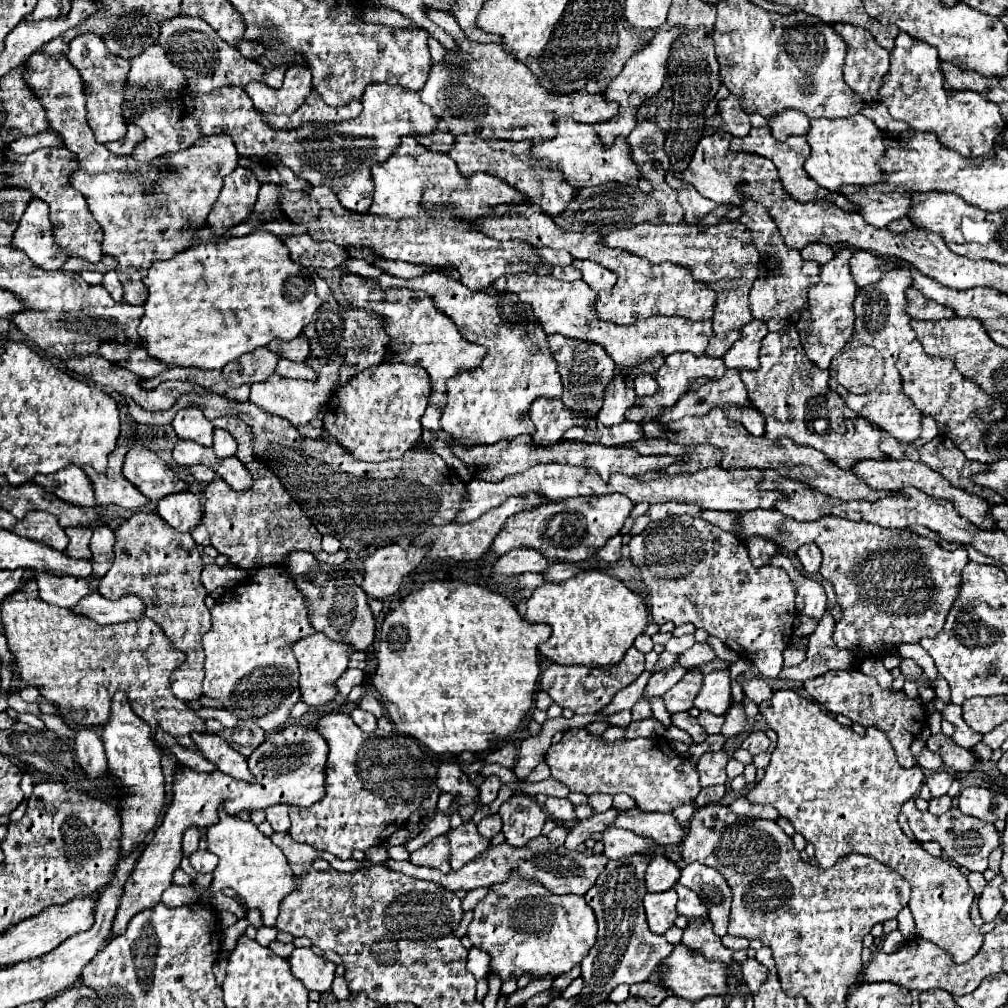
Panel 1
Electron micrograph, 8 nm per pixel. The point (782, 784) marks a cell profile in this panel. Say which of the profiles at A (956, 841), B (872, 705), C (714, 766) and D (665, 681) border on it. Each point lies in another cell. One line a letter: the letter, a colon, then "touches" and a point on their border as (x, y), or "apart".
A: touches (950, 861)
B: touches (891, 747)
C: apart
D: apart

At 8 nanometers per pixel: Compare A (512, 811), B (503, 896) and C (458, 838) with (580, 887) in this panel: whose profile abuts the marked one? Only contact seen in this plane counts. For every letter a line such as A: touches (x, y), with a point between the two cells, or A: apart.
A: touches (523, 844)
B: touches (539, 883)
C: touches (472, 859)

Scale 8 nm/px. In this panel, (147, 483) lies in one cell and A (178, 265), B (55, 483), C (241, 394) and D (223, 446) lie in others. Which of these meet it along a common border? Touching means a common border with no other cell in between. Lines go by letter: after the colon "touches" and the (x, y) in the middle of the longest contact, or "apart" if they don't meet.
A: apart
B: apart
C: apart
D: apart

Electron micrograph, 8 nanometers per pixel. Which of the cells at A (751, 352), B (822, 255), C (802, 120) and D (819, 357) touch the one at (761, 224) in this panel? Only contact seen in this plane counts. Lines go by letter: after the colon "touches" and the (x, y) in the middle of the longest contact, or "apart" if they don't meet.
A: touches (763, 321)
B: touches (809, 259)
C: apart
D: touches (807, 295)

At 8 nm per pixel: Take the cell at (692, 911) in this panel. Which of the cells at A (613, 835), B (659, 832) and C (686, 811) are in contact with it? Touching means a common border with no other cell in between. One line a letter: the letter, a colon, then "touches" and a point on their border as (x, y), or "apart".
A: apart
B: apart
C: apart

